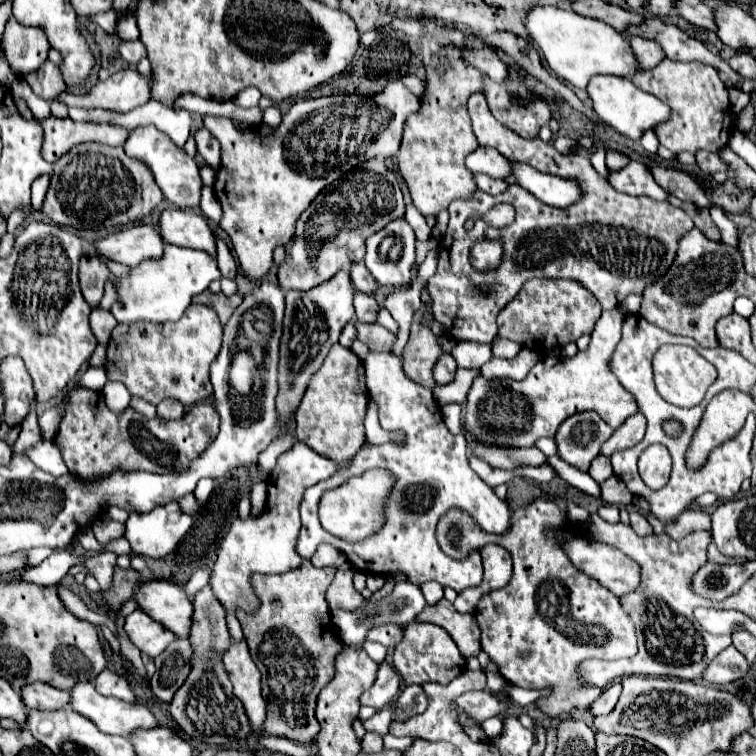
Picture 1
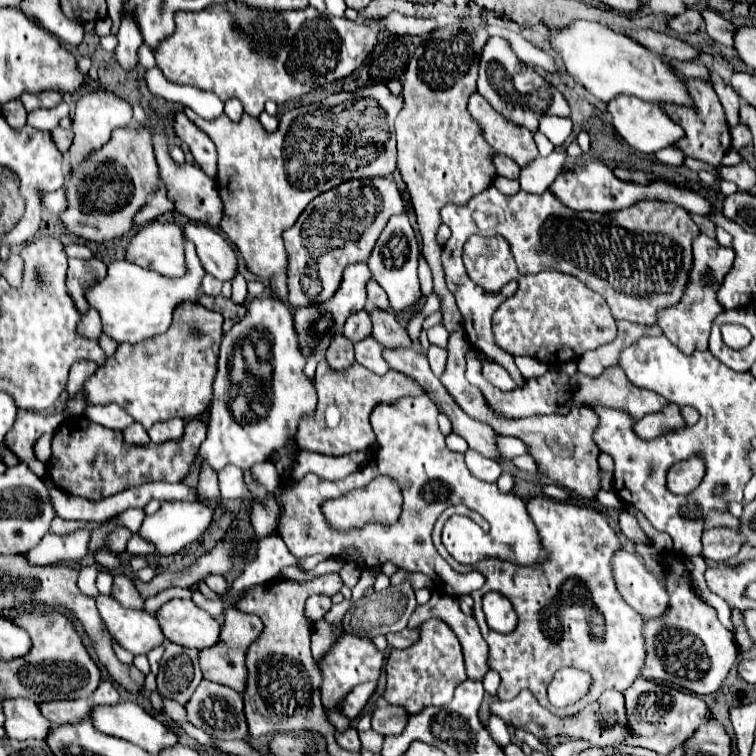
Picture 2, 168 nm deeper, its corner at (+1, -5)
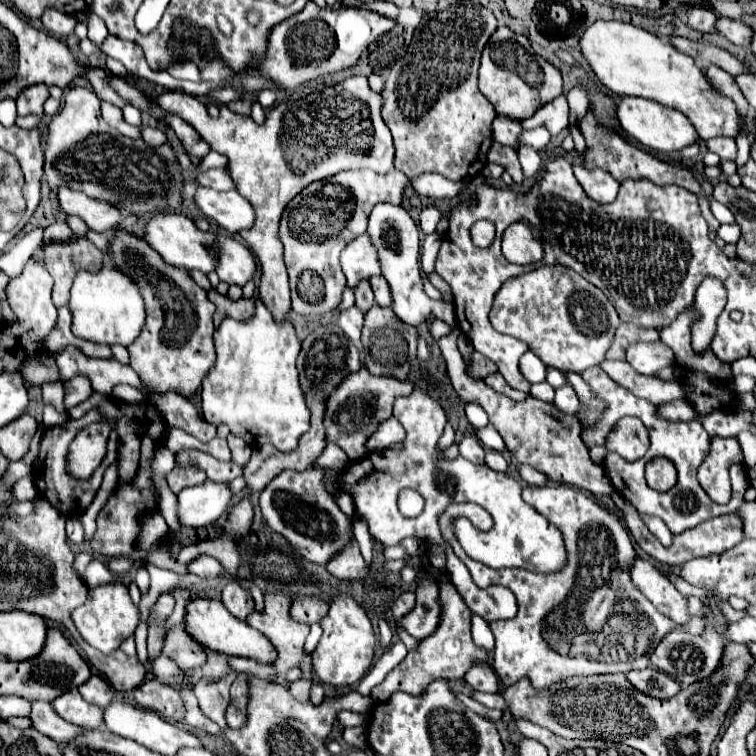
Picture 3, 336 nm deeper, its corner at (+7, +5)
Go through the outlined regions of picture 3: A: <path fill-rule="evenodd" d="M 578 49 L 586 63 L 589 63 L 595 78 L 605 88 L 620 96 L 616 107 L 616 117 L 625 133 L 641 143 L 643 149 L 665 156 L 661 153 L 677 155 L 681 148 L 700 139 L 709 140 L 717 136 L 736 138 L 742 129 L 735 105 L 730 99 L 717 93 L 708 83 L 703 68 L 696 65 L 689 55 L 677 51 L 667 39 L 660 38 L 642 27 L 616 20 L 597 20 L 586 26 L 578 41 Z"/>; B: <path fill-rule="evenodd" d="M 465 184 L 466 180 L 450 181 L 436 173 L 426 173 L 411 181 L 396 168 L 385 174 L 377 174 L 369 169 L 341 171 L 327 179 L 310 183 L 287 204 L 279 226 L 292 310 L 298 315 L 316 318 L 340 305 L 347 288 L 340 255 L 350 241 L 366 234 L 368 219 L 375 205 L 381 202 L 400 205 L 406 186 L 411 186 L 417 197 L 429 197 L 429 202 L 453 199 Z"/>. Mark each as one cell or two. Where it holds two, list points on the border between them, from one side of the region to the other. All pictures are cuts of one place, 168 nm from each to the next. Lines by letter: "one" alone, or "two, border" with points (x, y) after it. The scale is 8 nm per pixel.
A: two, border (620, 96), (643, 96), (680, 110), (688, 118), (699, 137)
B: one

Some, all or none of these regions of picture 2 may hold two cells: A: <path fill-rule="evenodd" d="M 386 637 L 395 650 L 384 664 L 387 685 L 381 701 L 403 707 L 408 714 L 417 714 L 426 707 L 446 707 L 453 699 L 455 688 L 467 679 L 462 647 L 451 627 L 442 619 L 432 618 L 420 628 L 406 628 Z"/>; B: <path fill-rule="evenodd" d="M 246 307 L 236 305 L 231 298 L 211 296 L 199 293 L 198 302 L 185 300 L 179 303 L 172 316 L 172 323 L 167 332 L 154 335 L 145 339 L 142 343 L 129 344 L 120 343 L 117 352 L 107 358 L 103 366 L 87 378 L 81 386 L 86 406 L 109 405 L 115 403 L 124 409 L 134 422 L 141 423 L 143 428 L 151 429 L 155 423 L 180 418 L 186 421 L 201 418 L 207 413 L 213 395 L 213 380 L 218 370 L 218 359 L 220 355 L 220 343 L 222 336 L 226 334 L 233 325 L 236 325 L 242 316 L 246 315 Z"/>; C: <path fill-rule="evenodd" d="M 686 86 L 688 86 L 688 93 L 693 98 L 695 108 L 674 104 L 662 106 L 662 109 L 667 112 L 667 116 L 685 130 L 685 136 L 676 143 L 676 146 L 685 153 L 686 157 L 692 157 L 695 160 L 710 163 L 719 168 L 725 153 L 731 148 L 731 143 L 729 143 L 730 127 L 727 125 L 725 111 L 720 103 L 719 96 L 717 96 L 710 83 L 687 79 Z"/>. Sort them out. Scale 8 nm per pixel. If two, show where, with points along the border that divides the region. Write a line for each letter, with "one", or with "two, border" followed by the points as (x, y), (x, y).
A: two, border (420, 628), (419, 638), (413, 644), (395, 650)
B: two, border (198, 303), (218, 312), (222, 316), (221, 330), (224, 333)
C: one

